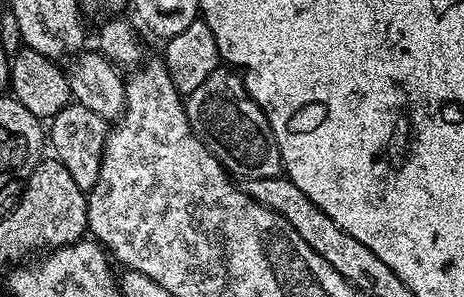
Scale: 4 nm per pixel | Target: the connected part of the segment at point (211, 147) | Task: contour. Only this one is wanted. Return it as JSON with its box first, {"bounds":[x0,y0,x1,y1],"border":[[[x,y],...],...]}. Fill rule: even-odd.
{"bounds":[184,67,283,179],"border":[[[220,67],[188,94],[184,101],[188,123],[204,147],[226,168],[231,178],[272,179],[283,176],[282,156],[276,135],[264,111],[248,95],[241,76],[233,68]]]}

